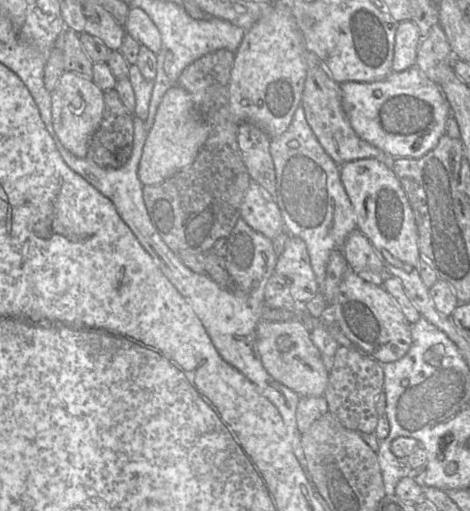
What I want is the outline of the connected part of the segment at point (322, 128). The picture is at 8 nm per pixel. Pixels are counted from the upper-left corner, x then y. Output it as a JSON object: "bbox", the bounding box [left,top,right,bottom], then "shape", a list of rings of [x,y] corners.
{"bbox":[300,50,395,169],"shape":[[[307,50],[306,63],[307,75],[300,106],[303,107],[306,120],[325,152],[338,166],[359,159],[373,158],[392,169],[395,158],[361,139],[353,130],[342,107],[340,86],[332,80],[329,71],[325,68],[321,60]]]}

